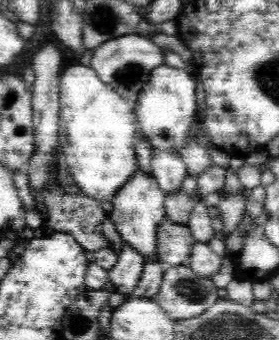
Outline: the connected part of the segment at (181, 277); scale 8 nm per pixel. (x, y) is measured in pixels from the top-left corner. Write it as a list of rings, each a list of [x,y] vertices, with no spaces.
[[[181,264],[166,267],[160,289],[155,296],[152,296],[152,299],[174,321],[177,321],[202,315],[219,298],[217,290],[218,288],[211,280],[211,277],[199,276],[192,268],[189,268],[186,264]]]

